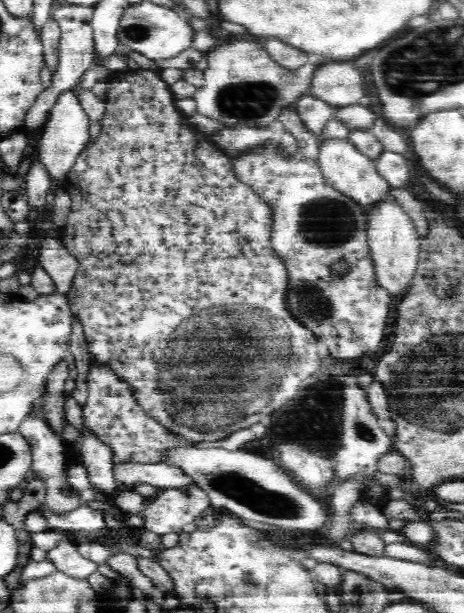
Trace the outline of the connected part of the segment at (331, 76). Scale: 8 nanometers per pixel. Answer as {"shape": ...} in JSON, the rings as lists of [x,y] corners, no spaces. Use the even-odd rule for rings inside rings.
{"shape":[[[324,62],[314,70],[306,96],[336,109],[358,103],[365,96],[364,90],[360,73],[352,62]]]}

